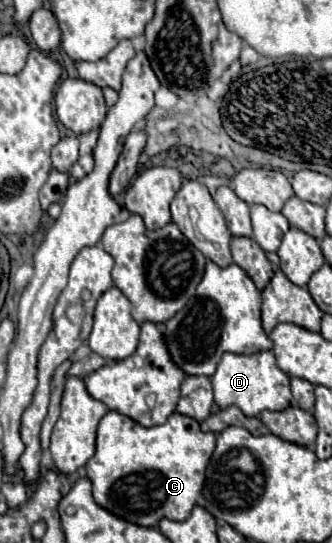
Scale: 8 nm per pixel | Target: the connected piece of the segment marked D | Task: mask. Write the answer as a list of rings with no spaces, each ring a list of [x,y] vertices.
[[[260,351],[254,355],[224,353],[216,373],[210,377],[214,387],[214,401],[220,409],[236,405],[246,417],[258,417],[262,411],[284,411],[290,407],[290,377],[278,369],[272,351]]]

